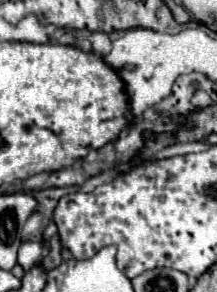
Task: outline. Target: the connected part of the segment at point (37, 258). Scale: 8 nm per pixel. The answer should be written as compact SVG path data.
M26 241L20 245L18 249L18 265L28 271L30 267L38 265L44 257L44 243L32 243L32 241Z

